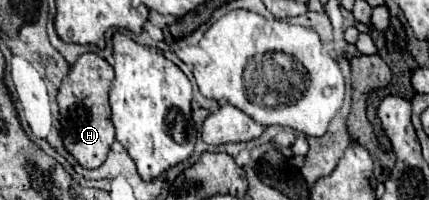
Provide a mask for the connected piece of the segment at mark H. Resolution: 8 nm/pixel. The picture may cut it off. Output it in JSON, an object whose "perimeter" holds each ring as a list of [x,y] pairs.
{"perimeter":[[[90,52],[78,58],[78,62],[70,68],[66,80],[62,80],[58,92],[64,148],[78,160],[82,168],[88,170],[104,164],[106,154],[114,142],[114,126],[108,104],[108,90],[112,80],[114,80],[112,66],[104,58]]]}

